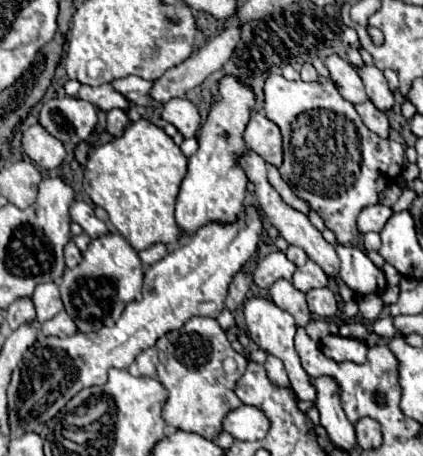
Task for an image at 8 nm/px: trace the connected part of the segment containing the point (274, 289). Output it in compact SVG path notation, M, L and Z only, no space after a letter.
M281 279L281 281L275 281L269 289L269 295L271 295L271 301L287 311L289 315L293 315L295 319L295 325L297 327L307 327L309 321L311 321L311 311L307 307L307 297L303 291L295 289L289 281Z

